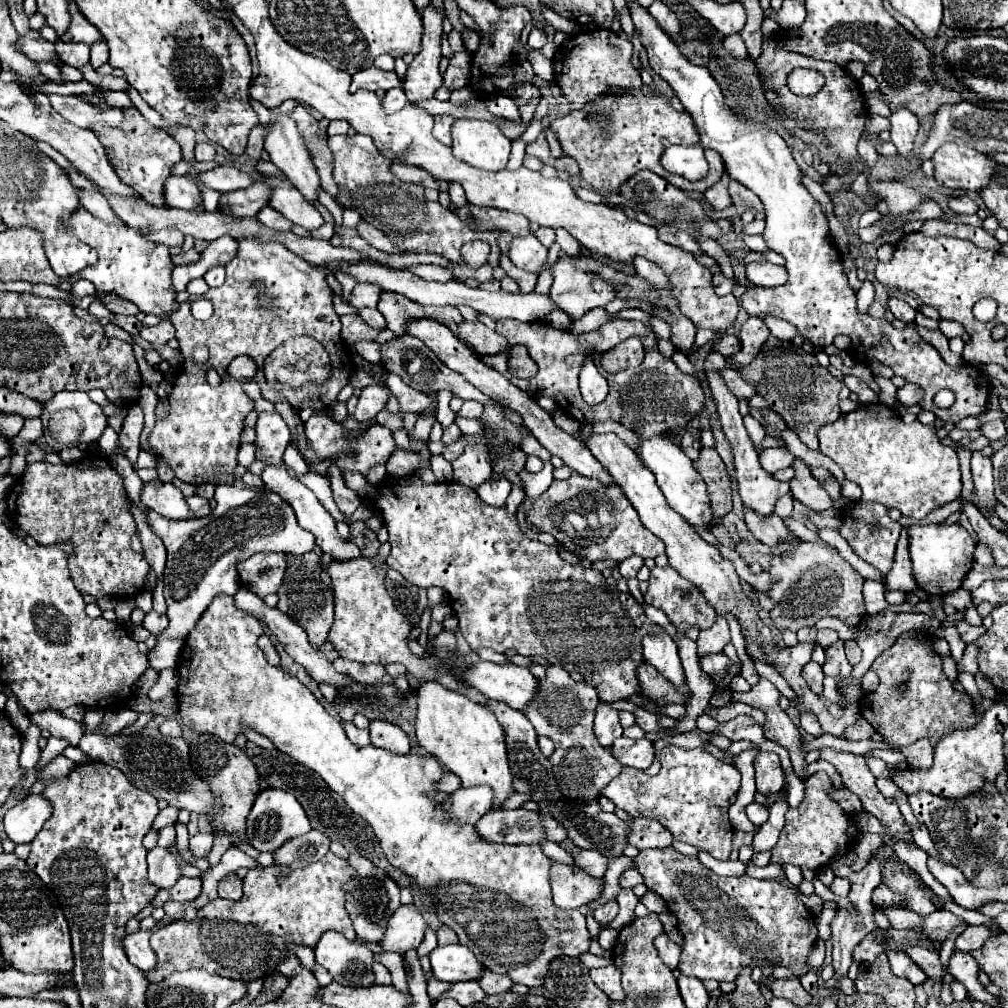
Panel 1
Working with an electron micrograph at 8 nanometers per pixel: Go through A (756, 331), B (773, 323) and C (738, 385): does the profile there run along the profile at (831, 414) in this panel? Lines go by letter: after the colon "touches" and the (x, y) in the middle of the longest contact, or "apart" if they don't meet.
A: touches (751, 360)
B: touches (779, 340)
C: touches (742, 378)

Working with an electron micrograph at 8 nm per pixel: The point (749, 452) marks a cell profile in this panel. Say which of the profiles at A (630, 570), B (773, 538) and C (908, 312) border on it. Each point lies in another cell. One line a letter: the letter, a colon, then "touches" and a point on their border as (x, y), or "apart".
A: apart
B: touches (758, 512)
C: apart

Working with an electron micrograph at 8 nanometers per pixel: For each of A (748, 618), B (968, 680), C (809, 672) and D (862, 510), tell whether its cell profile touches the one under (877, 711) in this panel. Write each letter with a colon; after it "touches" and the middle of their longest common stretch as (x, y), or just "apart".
A: touches (858, 709)
B: touches (970, 697)
C: apart
D: apart

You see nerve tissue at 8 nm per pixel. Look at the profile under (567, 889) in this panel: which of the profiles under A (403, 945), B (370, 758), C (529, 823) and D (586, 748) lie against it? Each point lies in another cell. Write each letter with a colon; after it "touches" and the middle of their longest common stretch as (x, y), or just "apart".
A: apart
B: touches (551, 892)
C: apart
D: apart

